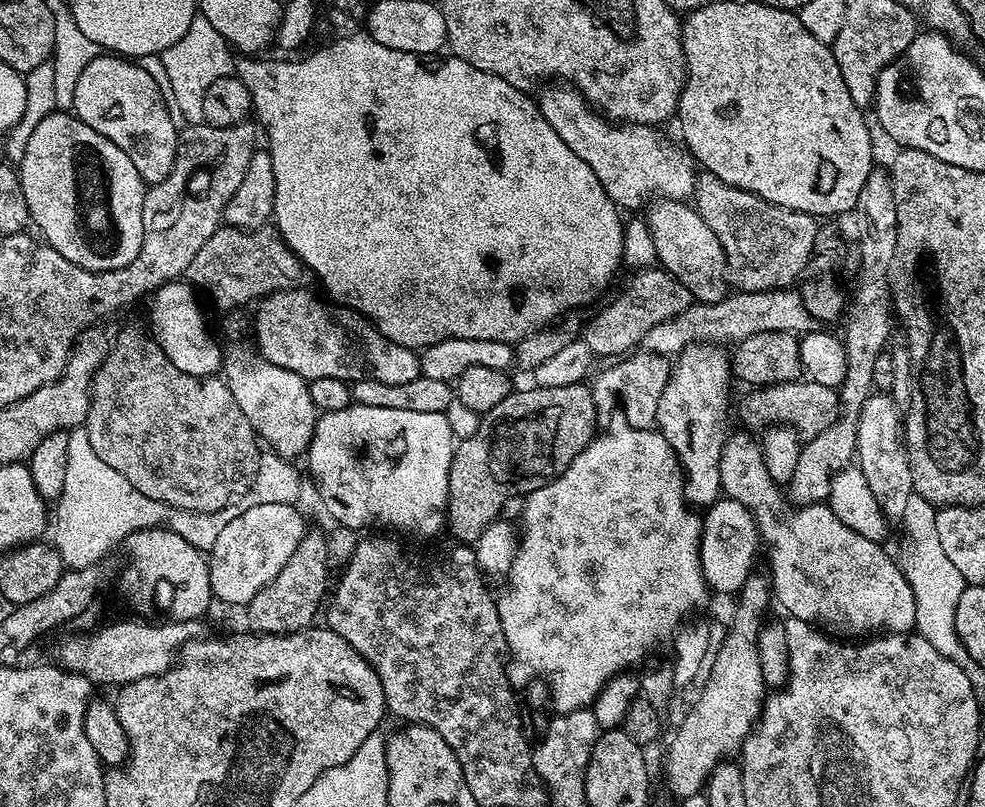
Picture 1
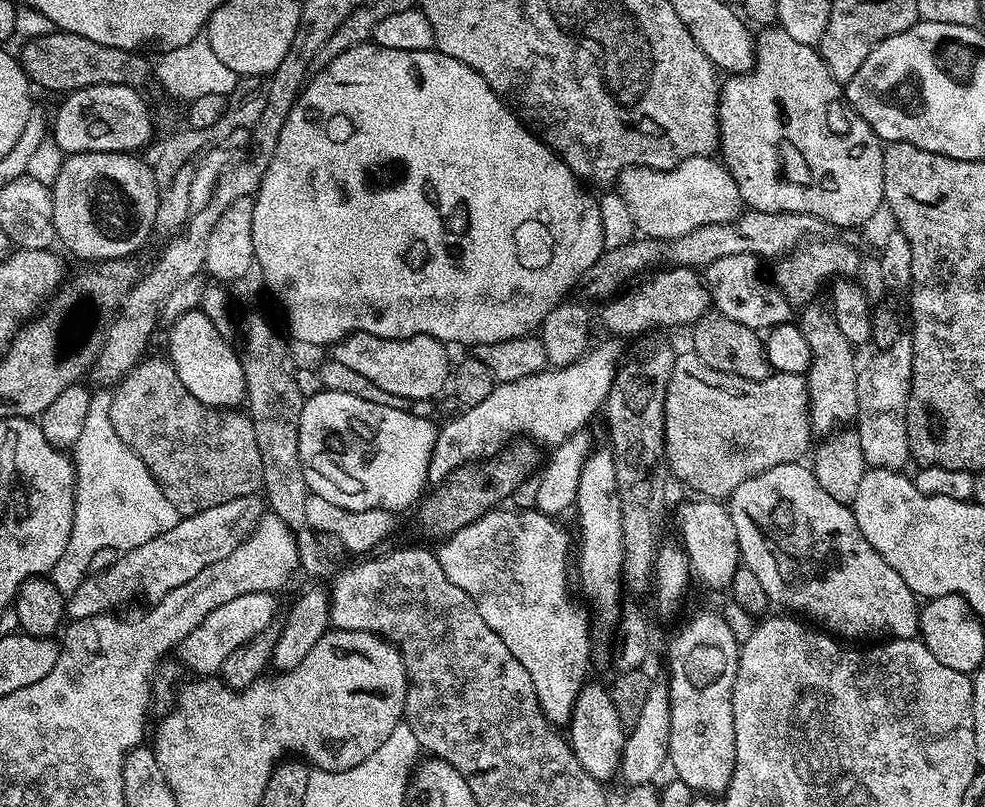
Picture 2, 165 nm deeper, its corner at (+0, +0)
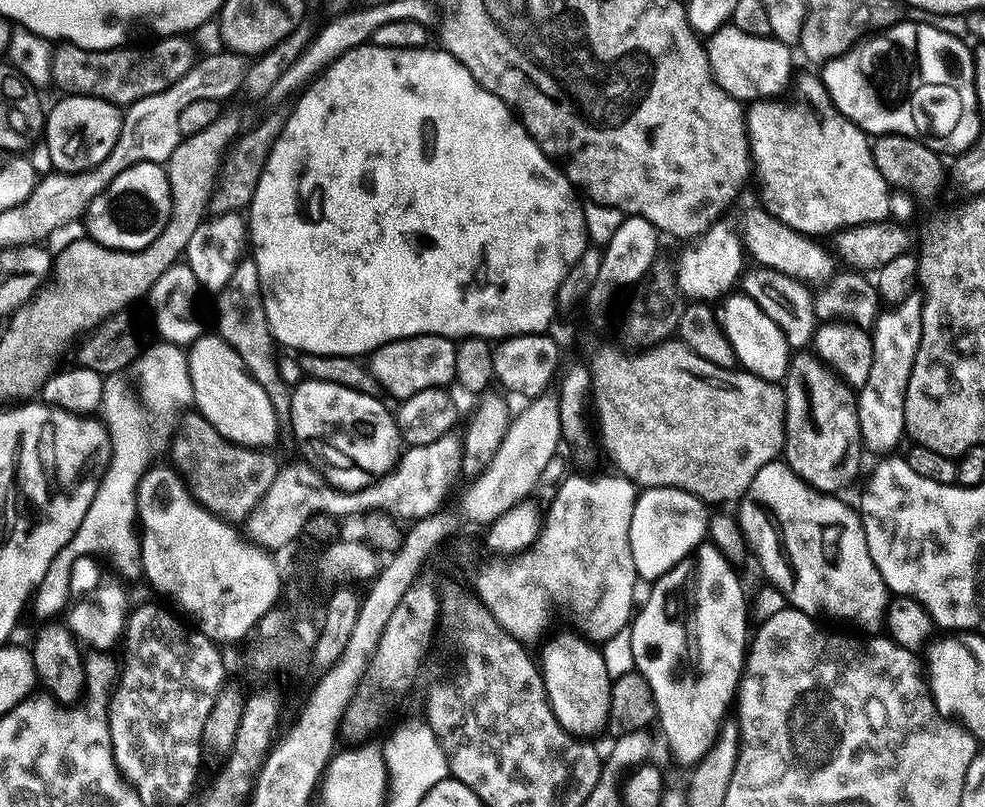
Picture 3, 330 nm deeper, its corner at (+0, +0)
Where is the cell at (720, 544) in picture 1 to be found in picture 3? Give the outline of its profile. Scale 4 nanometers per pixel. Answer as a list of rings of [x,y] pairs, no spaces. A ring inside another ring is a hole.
[[[674,487],[643,489],[637,495],[628,531],[637,577],[653,582],[691,555],[707,537],[709,517],[704,501],[688,491]]]

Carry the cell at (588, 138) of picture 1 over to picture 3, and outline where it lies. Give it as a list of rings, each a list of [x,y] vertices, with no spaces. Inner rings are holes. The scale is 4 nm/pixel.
[[[758,208],[744,220],[742,239],[749,257],[756,259],[757,265],[773,268],[809,286],[820,286],[837,275],[838,260],[831,251],[823,248],[819,239],[805,236],[798,230],[786,226],[771,212]]]

